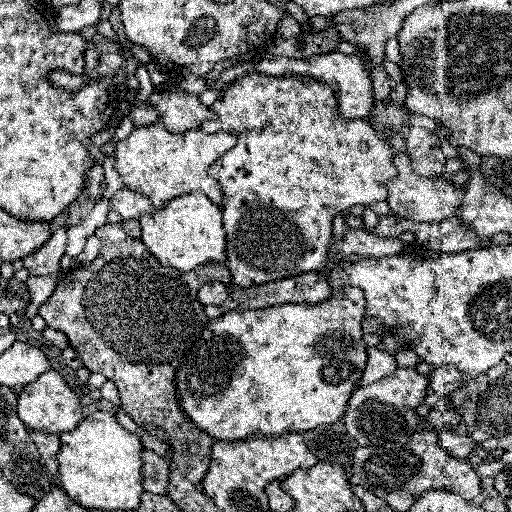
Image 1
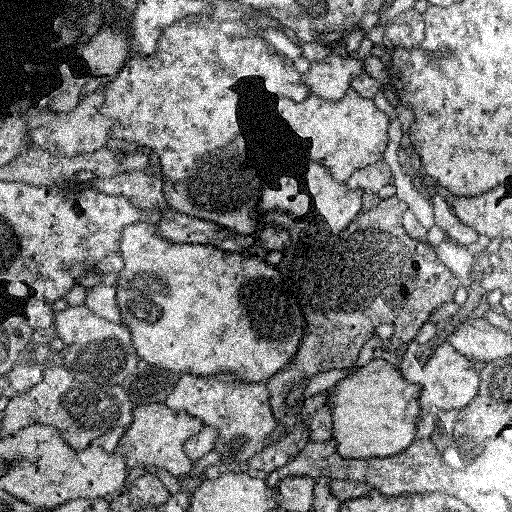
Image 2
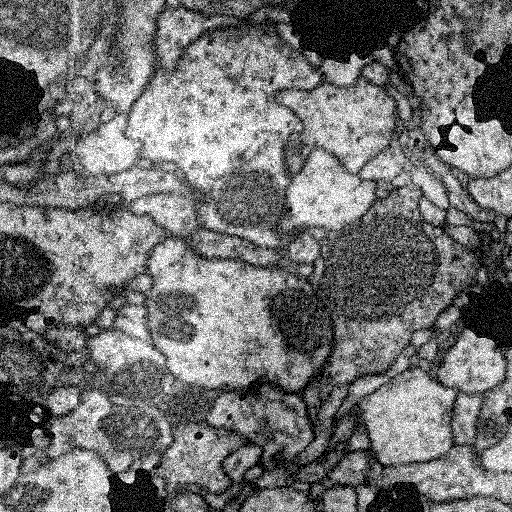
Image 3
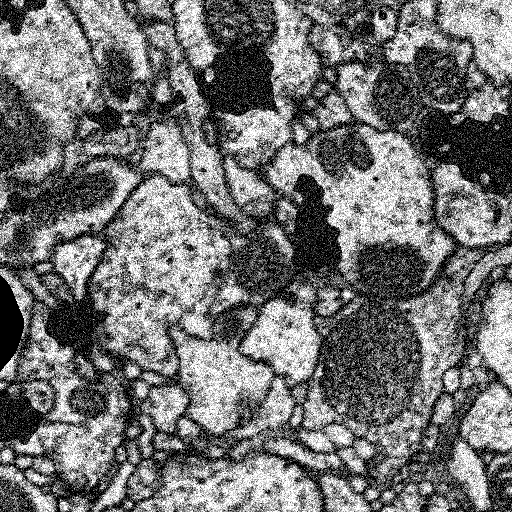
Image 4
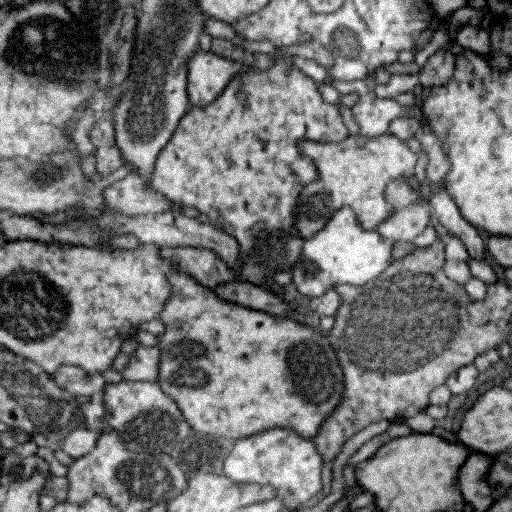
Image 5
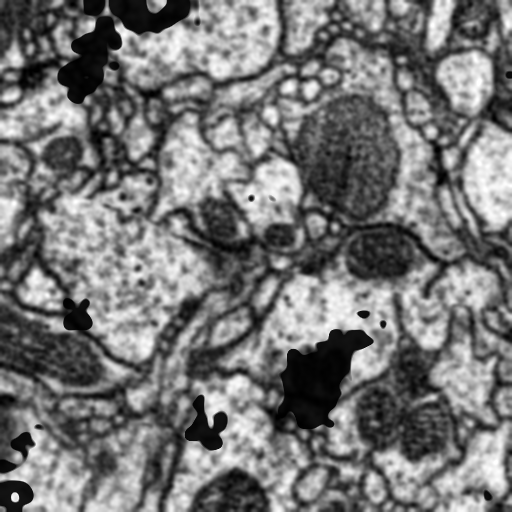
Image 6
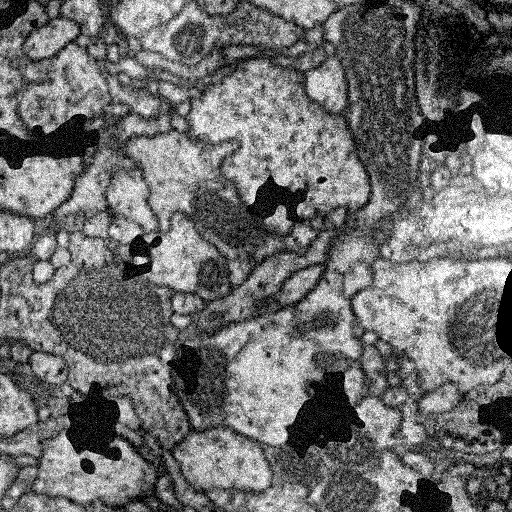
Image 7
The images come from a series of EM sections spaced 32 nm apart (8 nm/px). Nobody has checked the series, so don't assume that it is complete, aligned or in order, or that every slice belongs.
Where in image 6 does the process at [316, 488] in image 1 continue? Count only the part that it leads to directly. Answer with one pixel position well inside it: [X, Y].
[468, 383]

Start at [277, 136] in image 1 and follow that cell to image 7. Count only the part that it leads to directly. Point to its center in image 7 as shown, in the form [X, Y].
[293, 162]

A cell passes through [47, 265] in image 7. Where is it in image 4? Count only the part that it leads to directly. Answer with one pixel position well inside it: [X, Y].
[364, 447]

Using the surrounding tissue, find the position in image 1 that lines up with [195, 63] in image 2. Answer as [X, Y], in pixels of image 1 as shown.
[300, 122]

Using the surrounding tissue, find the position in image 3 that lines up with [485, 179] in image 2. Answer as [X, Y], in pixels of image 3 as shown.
[499, 159]

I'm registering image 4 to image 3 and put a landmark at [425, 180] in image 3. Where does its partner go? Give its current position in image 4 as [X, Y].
[304, 438]

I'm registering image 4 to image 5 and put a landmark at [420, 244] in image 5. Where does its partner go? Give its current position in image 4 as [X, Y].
[302, 409]

